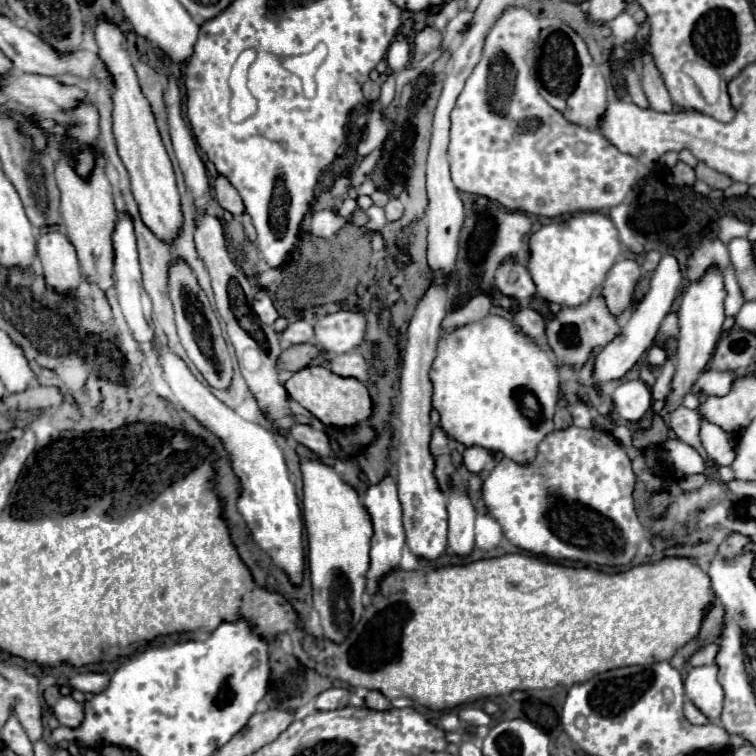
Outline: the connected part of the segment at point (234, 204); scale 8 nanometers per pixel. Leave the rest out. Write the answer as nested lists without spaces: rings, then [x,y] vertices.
[[[218,176],[214,180],[214,192],[216,192],[216,200],[218,204],[228,210],[232,216],[240,216],[244,214],[244,202],[238,194],[238,190],[224,178],[224,176]]]

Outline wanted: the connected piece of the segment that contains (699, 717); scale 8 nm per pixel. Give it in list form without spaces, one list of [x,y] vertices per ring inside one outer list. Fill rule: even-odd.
[[[686,700],[686,704],[684,704],[684,718],[686,718],[690,724],[708,724],[708,722],[710,722],[690,700]]]

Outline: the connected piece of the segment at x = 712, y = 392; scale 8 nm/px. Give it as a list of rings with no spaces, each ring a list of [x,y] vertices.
[[[704,370],[694,386],[694,392],[704,392],[708,396],[724,396],[728,394],[732,386],[734,374],[730,372],[716,372],[716,370]]]

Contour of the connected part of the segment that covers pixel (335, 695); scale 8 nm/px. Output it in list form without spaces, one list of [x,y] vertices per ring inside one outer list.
[[[330,688],[324,690],[318,698],[316,698],[316,710],[338,710],[344,706],[364,706],[364,698],[360,698],[354,690],[350,688]]]

